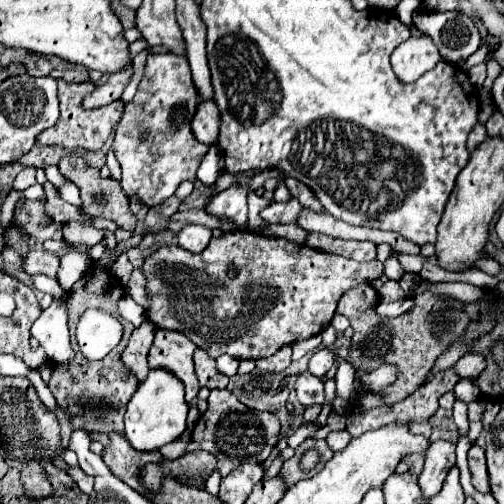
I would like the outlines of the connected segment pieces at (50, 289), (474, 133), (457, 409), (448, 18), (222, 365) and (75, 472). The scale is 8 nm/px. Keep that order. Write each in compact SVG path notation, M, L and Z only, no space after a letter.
M33 274L31 280L33 280L33 286L37 290L41 290L43 294L51 294L55 300L65 300L65 290L61 290L61 286L57 284L55 278L41 276L41 274Z
M477 124L473 130L471 130L471 134L469 134L469 140L467 140L467 150L469 152L473 152L483 140L487 138L487 132L485 132L485 126L483 124Z
M456 400L453 405L453 420L458 427L459 436L466 435L469 430L469 420L467 414L467 404Z
M419 6L413 12L413 26L435 42L439 54L449 64L459 64L461 60L465 60L471 54L475 54L477 48L481 46L481 36L479 36L479 30L477 30L475 22L469 16L465 16L463 12L459 12L459 10L451 10L451 12L421 12L421 6Z
M221 354L221 356L217 358L217 370L219 370L221 374L225 374L225 376L233 376L233 374L237 372L237 366L239 366L239 360L235 360L235 358L229 356L229 354Z
M71 466L71 468L67 468L67 474L73 478L73 482L81 488L81 492L85 492L85 494L91 494L93 492L93 476L87 476L79 466Z

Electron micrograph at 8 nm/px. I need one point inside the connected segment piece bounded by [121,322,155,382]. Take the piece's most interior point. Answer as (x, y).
(135, 356)

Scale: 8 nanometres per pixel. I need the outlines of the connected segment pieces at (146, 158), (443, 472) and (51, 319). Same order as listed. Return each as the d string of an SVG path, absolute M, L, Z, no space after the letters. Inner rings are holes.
M149 54L145 76L143 76L139 90L133 96L133 100L125 104L125 112L121 116L121 122L115 130L115 140L113 140L115 158L123 170L121 186L127 194L135 194L147 206L157 206L163 200L167 200L169 196L173 196L177 186L183 180L195 182L195 172L197 172L203 156L209 150L209 146L197 142L197 138L191 132L189 122L195 114L195 108L197 108L197 92L195 92L193 82L191 82L191 70L189 70L187 58L177 56L177 54ZM143 130L149 130L149 136L145 142L139 140Z
M435 440L429 444L425 452L425 464L423 472L419 476L419 486L423 496L433 496L441 490L441 484L449 472L449 468L455 466L455 444Z
M53 302L31 326L31 338L35 338L47 352L51 362L69 364L75 358L75 352L69 344L67 328L67 306Z

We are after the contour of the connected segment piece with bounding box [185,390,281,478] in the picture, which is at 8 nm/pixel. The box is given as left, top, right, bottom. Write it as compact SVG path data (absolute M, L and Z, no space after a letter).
M211 390L209 396L209 408L195 424L195 430L191 434L191 442L187 444L185 452L195 450L207 450L217 458L215 470L219 470L221 478L229 474L233 468L237 468L243 462L255 462L263 464L275 444L279 442L279 418L271 412L251 412L245 408L229 390Z

